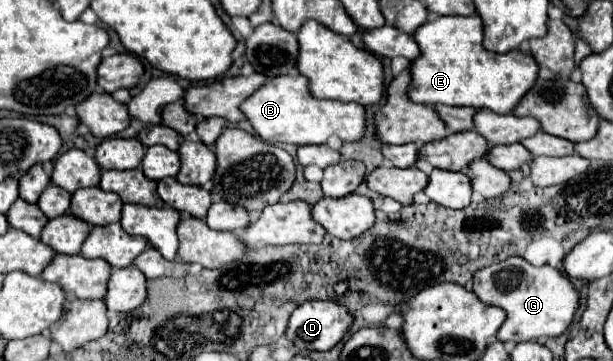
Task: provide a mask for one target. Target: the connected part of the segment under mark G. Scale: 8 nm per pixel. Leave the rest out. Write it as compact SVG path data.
M509 257L501 263L475 271L471 291L479 297L479 301L501 307L507 313L507 319L497 333L497 339L503 343L531 341L535 337L557 337L569 327L579 305L579 293L557 269L549 265L533 267L521 257Z

